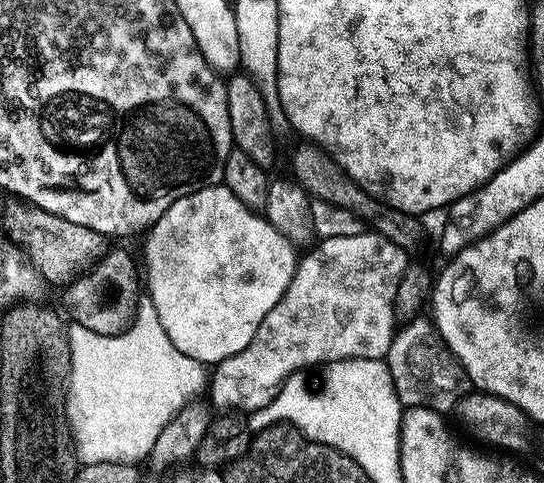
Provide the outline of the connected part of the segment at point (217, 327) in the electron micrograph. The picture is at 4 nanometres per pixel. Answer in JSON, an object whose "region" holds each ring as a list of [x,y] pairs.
{"region":[[[224,184],[205,186],[202,190],[175,200],[175,204],[171,204],[169,211],[159,216],[159,220],[149,227],[144,238],[143,278],[147,283],[147,296],[152,300],[155,312],[159,316],[159,324],[163,324],[163,332],[167,332],[171,344],[175,344],[179,352],[183,352],[188,358],[194,358],[199,364],[208,364],[207,362],[212,358],[214,358],[212,362],[218,364],[224,358],[237,354],[251,342],[263,316],[267,316],[267,312],[275,306],[285,289],[289,287],[289,282],[293,279],[293,272],[297,269],[299,261],[298,255],[293,255],[295,253],[293,243],[288,242],[270,222],[265,221],[264,217],[249,210]]]}

